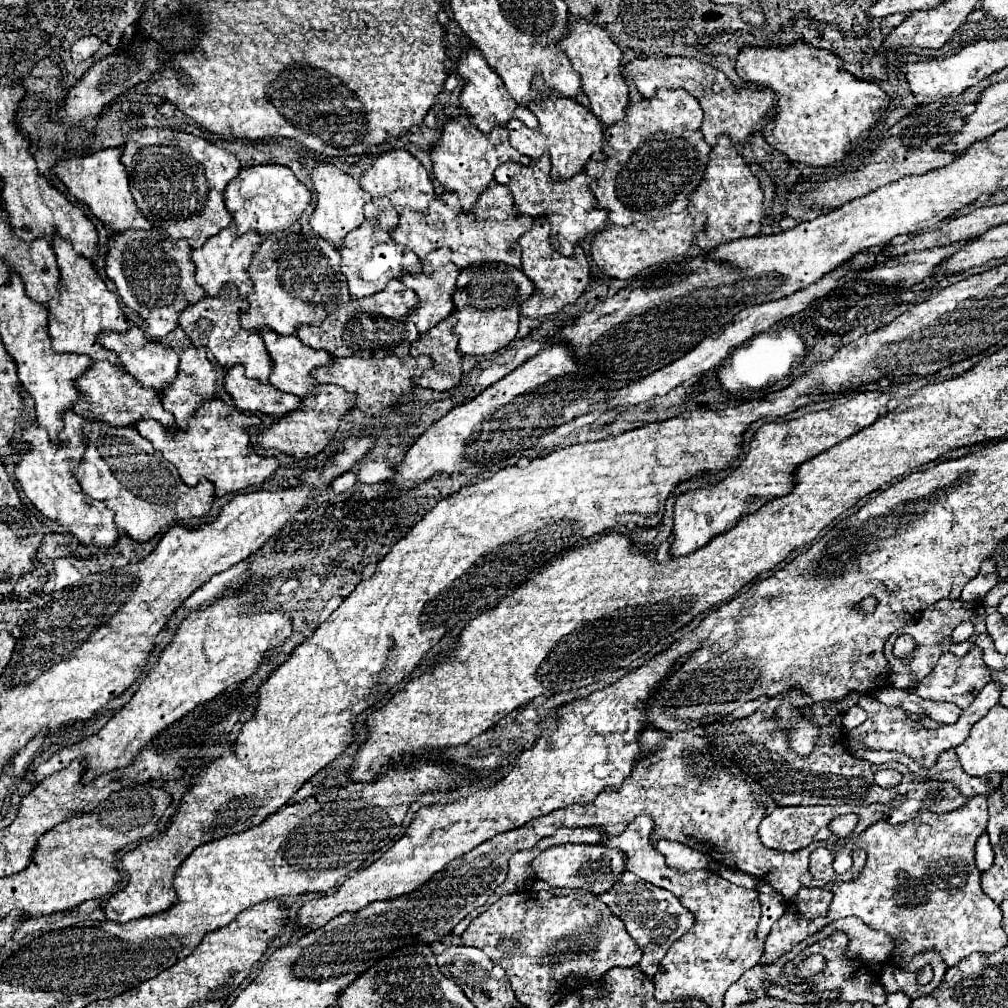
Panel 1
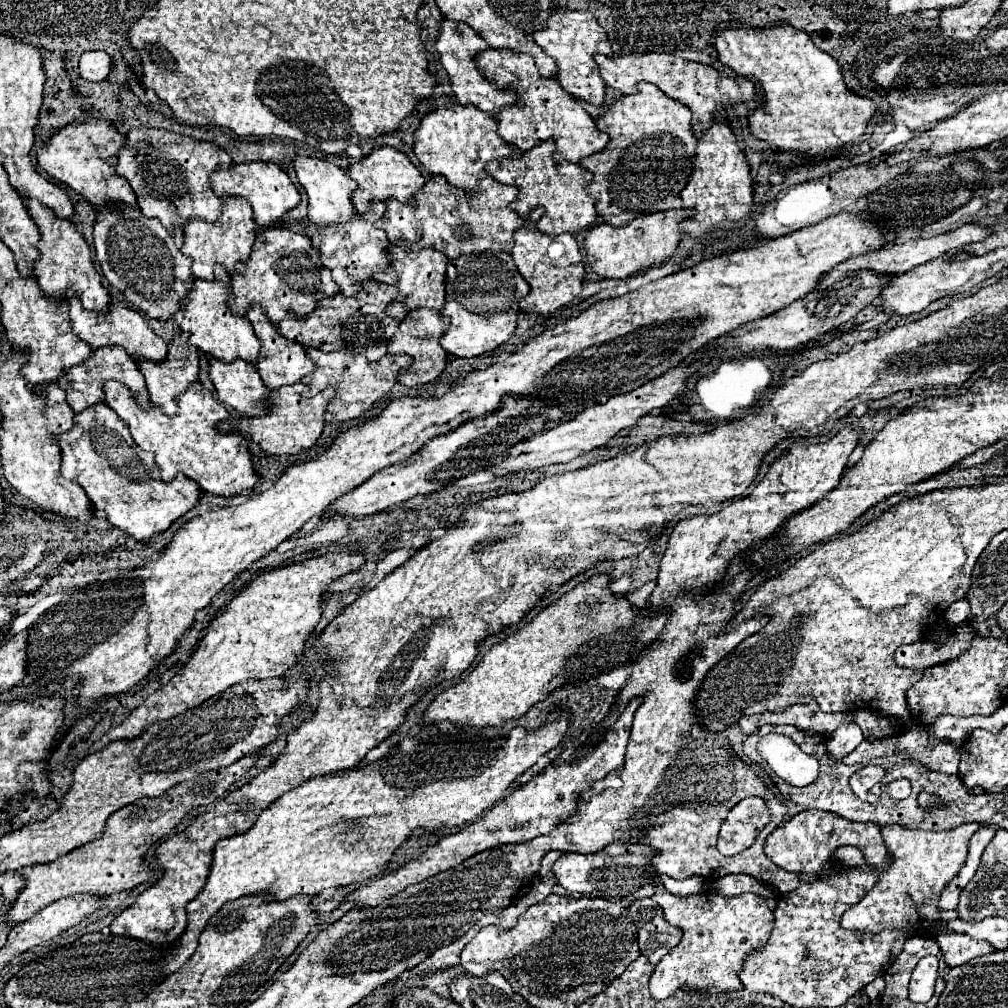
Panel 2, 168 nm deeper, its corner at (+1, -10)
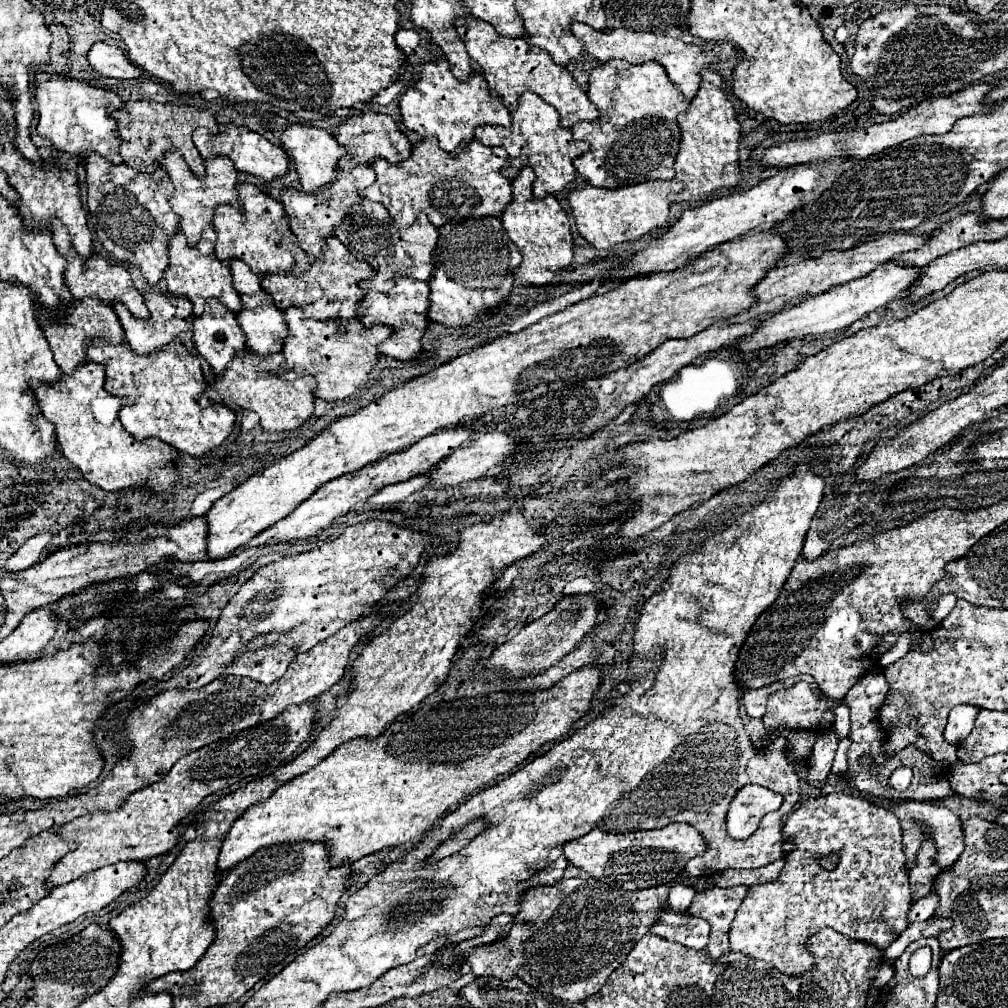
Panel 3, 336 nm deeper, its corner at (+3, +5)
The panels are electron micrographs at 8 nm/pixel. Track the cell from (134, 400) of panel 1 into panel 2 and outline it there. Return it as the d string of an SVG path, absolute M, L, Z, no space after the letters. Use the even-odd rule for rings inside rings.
M102 347L102 351L92 351L90 359L86 359L86 363L78 363L78 365L70 367L70 371L66 371L66 375L62 375L58 385L66 391L66 401L74 409L74 413L80 413L86 407L90 407L98 401L104 401L102 385L110 379L122 381L124 385L128 385L130 391L136 395L140 407L150 409L150 399L148 399L148 391L144 385L144 377L138 371L138 365L134 363L134 359L130 359L130 355L126 355L126 351L122 351L122 347Z

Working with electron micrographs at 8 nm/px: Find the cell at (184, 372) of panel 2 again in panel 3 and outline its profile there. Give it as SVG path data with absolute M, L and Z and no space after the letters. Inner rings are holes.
M150 290L150 292L144 294L144 300L146 300L146 306L150 310L150 318L148 320L136 320L128 310L124 310L124 304L116 304L116 308L114 308L118 318L120 318L120 324L124 328L126 342L140 356L144 356L148 352L156 352L162 346L166 346L166 344L170 344L174 340L180 340L182 334L190 330L190 322L194 320L192 304L188 304L188 300L180 300L180 296L172 296L170 292L162 294L162 292Z

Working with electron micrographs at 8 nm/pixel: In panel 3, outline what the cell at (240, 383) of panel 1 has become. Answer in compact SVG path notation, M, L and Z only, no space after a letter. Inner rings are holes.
M206 300L204 314L194 320L194 346L212 366L214 374L224 374L228 364L236 358L244 358L246 336L228 308L220 308L216 300Z

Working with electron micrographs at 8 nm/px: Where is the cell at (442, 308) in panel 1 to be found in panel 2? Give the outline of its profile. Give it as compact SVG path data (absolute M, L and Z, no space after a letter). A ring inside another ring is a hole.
M390 245L388 251L392 253L392 259L390 259L390 267L388 271L384 273L378 273L374 275L376 281L384 281L388 285L396 285L398 289L398 299L386 307L386 311L394 309L396 305L406 305L410 309L422 309L422 307L428 307L428 309L436 309L440 311L444 307L444 297L446 297L446 263L448 263L448 257L432 247L426 247L422 251L406 251L402 247L394 247Z

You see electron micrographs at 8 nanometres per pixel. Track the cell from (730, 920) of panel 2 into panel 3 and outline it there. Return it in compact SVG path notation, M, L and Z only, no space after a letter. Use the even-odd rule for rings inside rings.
M732 886L732 888L708 888L704 892L698 892L688 908L692 916L704 918L712 930L710 930L710 944L704 948L706 956L712 960L718 960L720 956L730 952L728 944L728 930L736 916L736 910L740 908L742 900L748 894L748 886Z

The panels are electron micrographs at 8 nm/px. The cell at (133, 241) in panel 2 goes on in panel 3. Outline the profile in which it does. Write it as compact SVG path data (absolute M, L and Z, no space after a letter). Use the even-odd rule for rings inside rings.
M88 156L88 160L84 160L84 164L86 164L86 174L88 174L86 182L88 182L90 220L92 220L92 226L98 234L98 240L102 242L104 250L112 258L116 258L120 264L136 266L150 286L158 284L164 276L164 270L168 268L168 242L180 230L180 216L176 212L172 212L172 206L170 206L174 188L170 184L168 174L164 170L156 170L148 178L148 176L128 168L126 164L120 164L120 166L108 164L102 156Z

